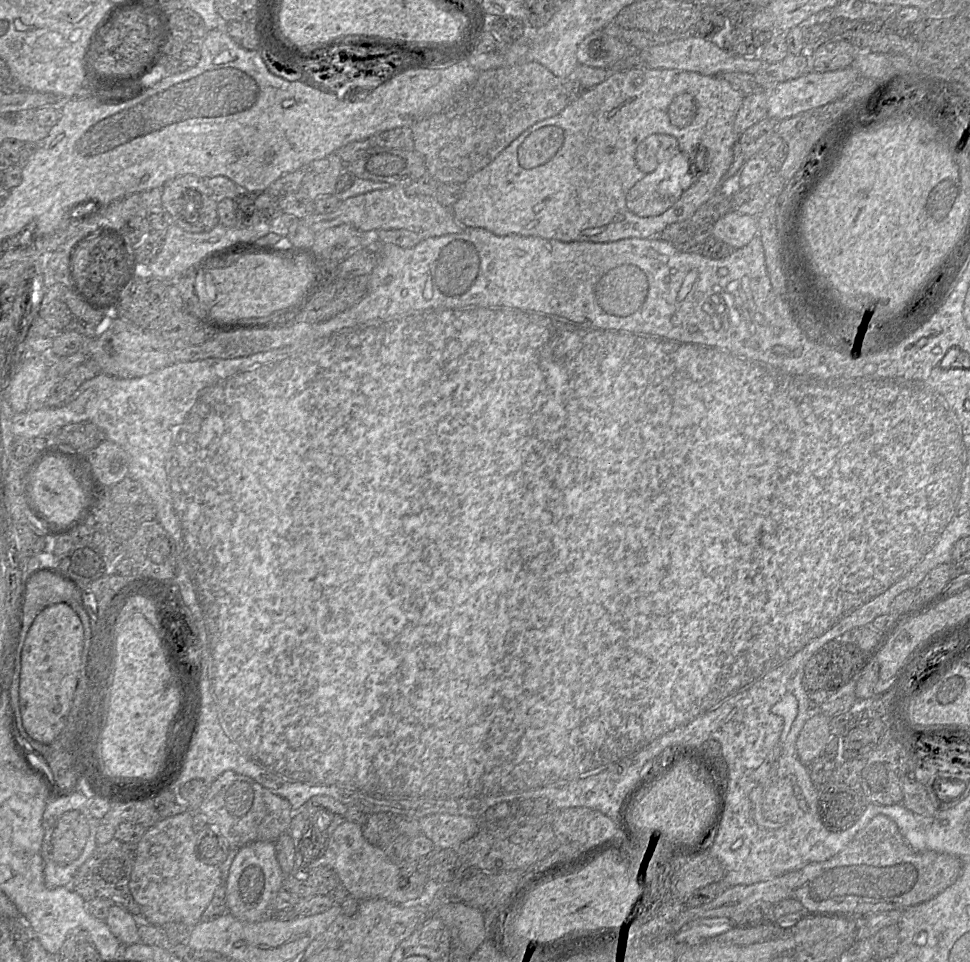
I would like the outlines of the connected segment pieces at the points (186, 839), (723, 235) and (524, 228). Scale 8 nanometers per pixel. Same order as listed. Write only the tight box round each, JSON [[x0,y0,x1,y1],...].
[[130,811,221,926],[713,210,758,249],[451,66,744,242]]

